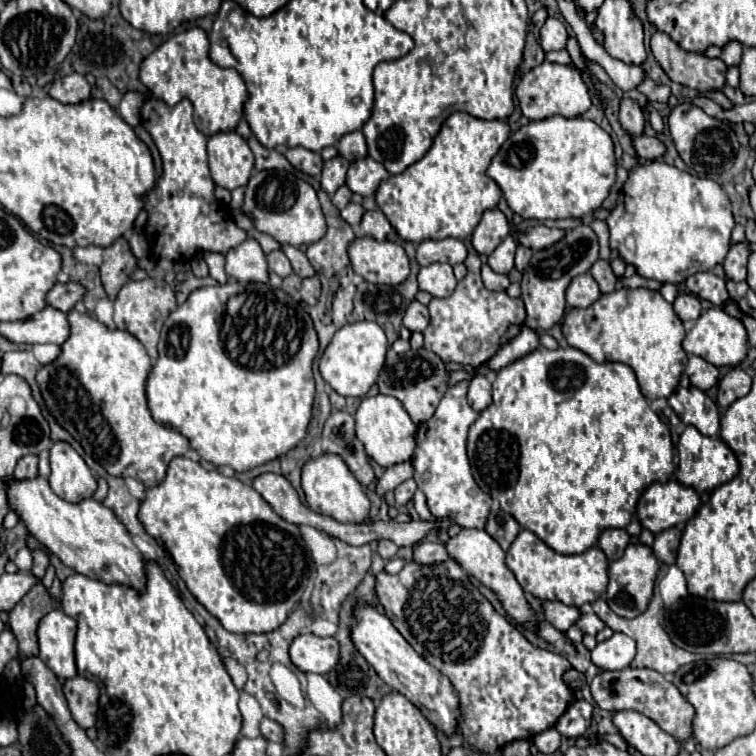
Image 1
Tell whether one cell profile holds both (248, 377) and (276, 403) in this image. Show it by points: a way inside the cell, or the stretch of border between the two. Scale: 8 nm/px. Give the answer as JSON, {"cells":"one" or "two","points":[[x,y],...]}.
{"cells":"one","points":[[278,398]]}

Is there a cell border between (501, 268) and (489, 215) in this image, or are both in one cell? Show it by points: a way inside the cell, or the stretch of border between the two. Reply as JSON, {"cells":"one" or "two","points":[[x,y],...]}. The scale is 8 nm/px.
{"cells":"two","points":[[488,255],[494,252],[494,250],[504,241],[504,238],[506,238],[506,236],[510,235]]}

